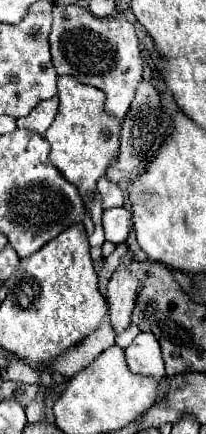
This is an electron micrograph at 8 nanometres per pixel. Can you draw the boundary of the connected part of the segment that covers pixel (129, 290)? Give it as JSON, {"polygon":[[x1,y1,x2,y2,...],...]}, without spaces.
{"polygon":[[128,252,124,256,120,266,112,274,112,278,108,282,108,290,106,290,106,294,108,294,106,300,110,306,110,324,116,334,120,334,122,330,126,330,130,326,130,314,134,310,136,290,140,286,138,278,132,276,128,270,128,260,132,256,134,256,132,252]]}

